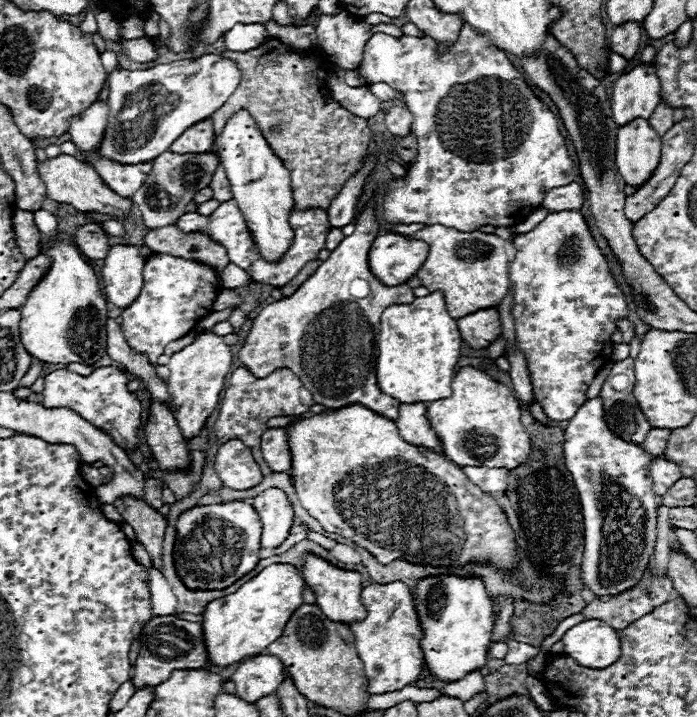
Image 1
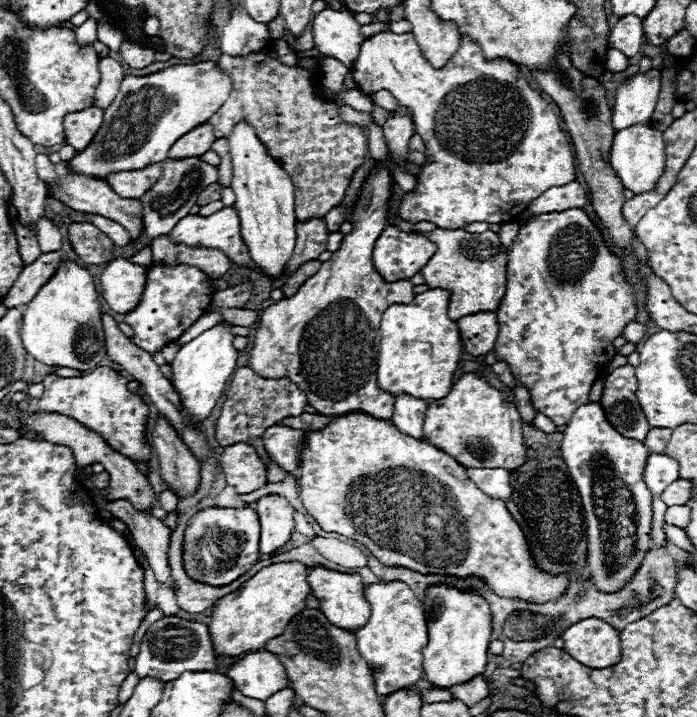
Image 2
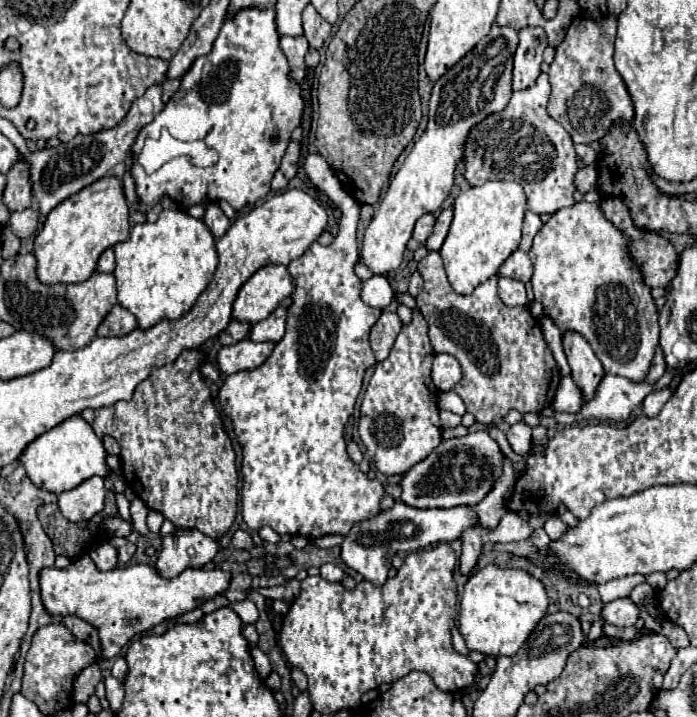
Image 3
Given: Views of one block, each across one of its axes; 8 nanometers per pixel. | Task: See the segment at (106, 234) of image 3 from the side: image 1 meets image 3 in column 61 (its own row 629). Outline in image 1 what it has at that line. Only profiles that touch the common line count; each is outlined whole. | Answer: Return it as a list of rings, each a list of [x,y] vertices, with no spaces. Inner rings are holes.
[[[270,564],[234,594],[210,602],[202,614],[202,630],[210,664],[228,666],[248,656],[262,654],[268,644],[282,636],[282,628],[302,606],[304,586],[306,582],[300,568],[292,564]]]

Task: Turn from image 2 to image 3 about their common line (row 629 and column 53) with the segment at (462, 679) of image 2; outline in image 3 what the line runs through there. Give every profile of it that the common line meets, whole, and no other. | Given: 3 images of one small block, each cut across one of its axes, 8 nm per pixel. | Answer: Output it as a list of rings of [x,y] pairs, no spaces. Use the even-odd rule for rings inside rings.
[[[72,416],[60,422],[58,426],[54,426],[52,430],[44,432],[42,436],[38,436],[32,444],[28,444],[28,448],[20,456],[20,464],[26,468],[26,474],[34,486],[54,494],[62,494],[66,490],[76,488],[78,484],[82,484],[92,476],[100,476],[100,478],[122,476],[120,468],[114,470],[108,466],[106,456],[108,452],[102,440],[94,434],[92,426],[82,416]]]

